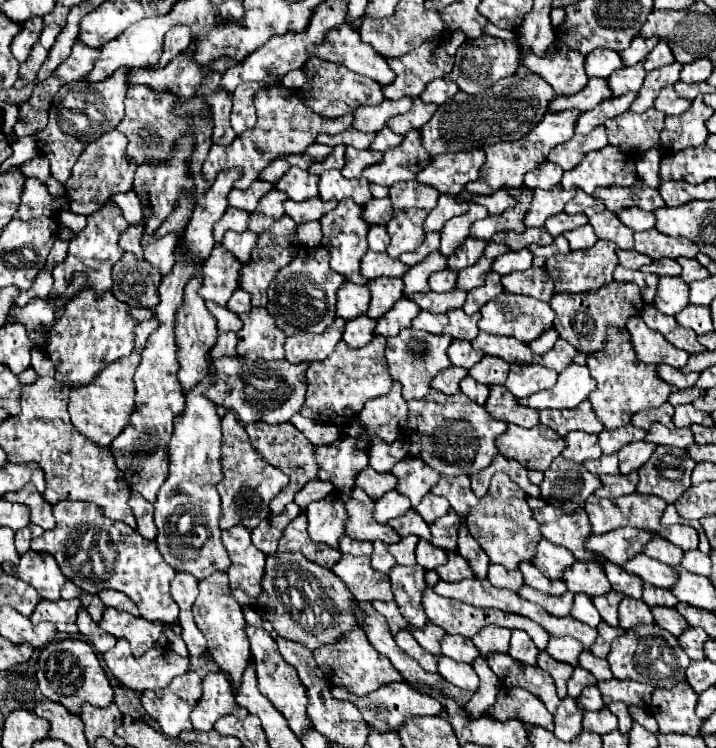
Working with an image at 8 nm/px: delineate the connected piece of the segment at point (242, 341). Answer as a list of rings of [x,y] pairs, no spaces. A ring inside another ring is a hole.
[[[253,308],[249,314],[241,314],[241,320],[243,320],[243,328],[237,332],[237,338],[239,338],[239,344],[237,344],[237,354],[241,358],[247,358],[247,360],[283,360],[285,358],[285,350],[283,350],[283,344],[285,344],[285,332],[279,330],[275,326],[275,320],[269,316],[269,312],[265,308]]]

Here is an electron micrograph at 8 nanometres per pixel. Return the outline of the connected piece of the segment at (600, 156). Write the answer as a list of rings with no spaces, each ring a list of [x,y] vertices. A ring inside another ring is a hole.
[[[615,146],[589,152],[573,170],[563,174],[563,188],[581,188],[593,194],[601,186],[631,186],[637,180],[635,156],[621,152]]]

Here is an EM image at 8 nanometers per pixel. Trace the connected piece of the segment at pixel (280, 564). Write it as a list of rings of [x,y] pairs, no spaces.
[[[277,554],[267,556],[265,576],[261,582],[265,594],[259,596],[255,608],[263,618],[273,624],[273,630],[289,640],[303,644],[309,650],[315,650],[327,644],[331,638],[339,638],[343,632],[351,632],[351,628],[359,628],[359,602],[347,592],[347,584],[339,580],[331,570],[319,568],[319,564],[311,564],[311,560],[299,554]]]

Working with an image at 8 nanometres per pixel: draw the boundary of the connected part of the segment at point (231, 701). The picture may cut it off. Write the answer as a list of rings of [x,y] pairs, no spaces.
[[[209,672],[203,678],[203,696],[199,698],[199,704],[191,712],[191,722],[195,730],[213,730],[213,724],[225,716],[233,714],[237,718],[245,718],[249,712],[241,706],[237,706],[231,686],[223,672]]]

